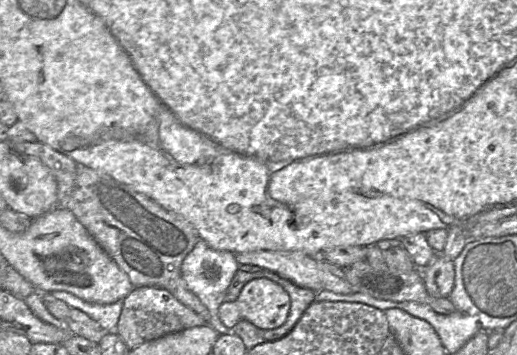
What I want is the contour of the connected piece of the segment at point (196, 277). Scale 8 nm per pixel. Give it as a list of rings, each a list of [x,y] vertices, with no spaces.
[[[202,239],[195,244],[181,265],[181,275],[186,282],[187,288],[199,298],[210,313],[210,320],[207,325],[216,330],[220,335],[232,333],[232,330],[221,322],[218,310],[225,301],[226,290],[239,268],[235,254],[229,251],[211,249]]]

